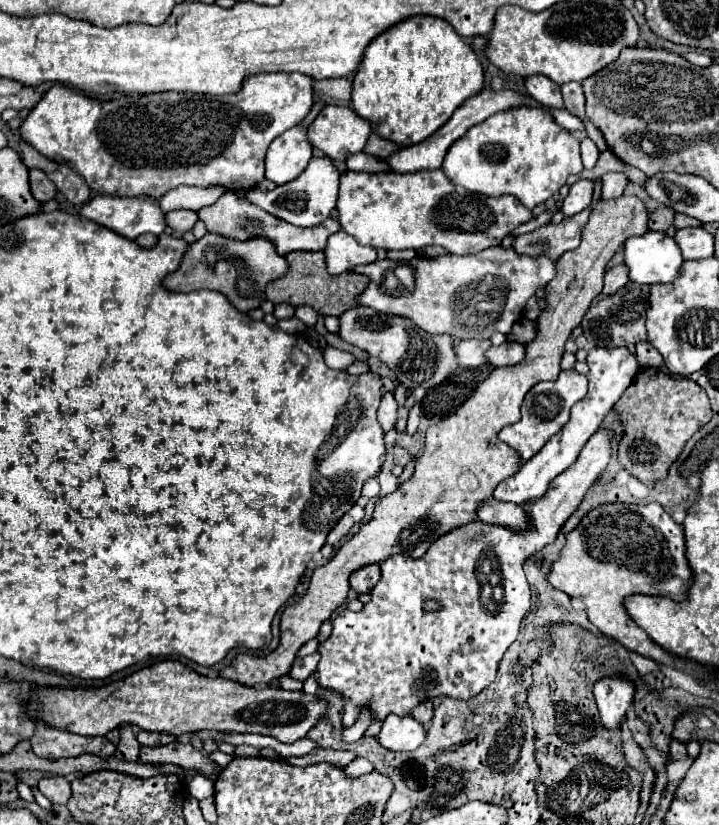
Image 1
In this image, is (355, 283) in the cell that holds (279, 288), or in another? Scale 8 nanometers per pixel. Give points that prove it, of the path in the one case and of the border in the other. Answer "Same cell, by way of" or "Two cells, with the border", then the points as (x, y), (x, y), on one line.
Same cell, by way of (317, 281)

